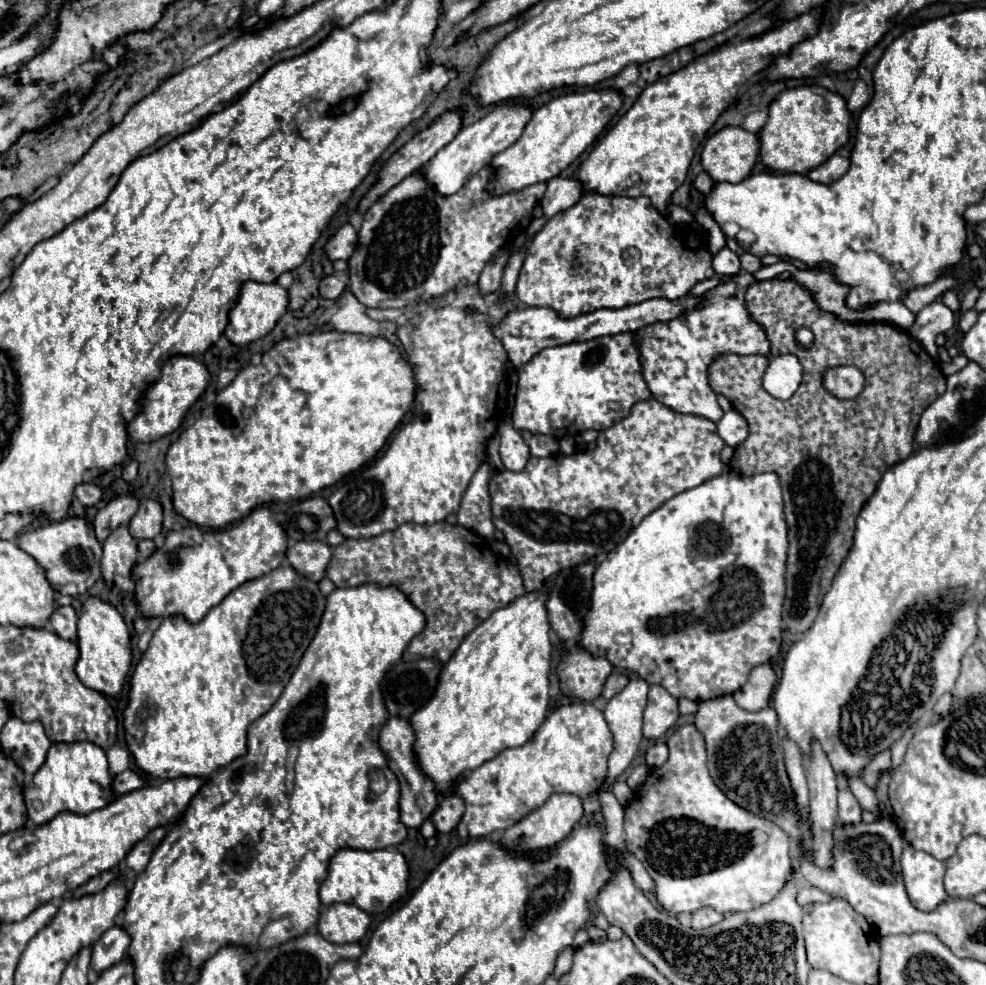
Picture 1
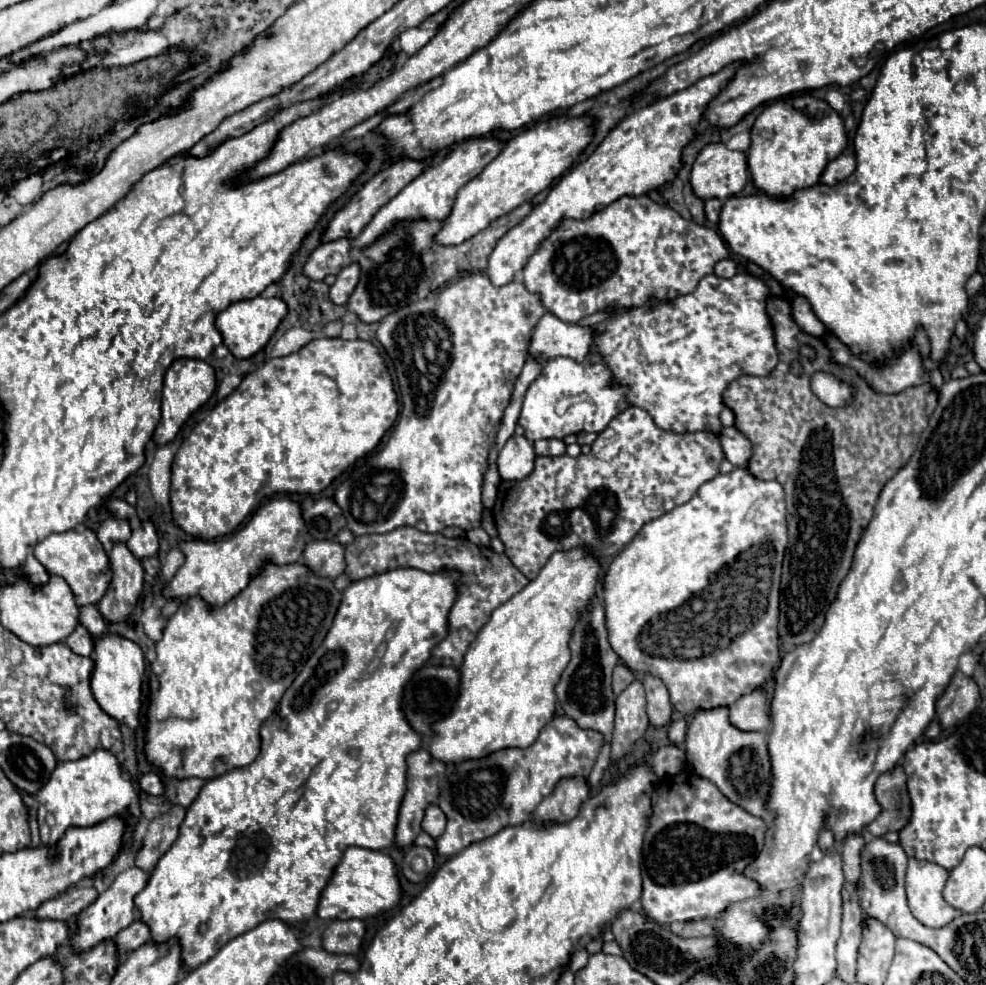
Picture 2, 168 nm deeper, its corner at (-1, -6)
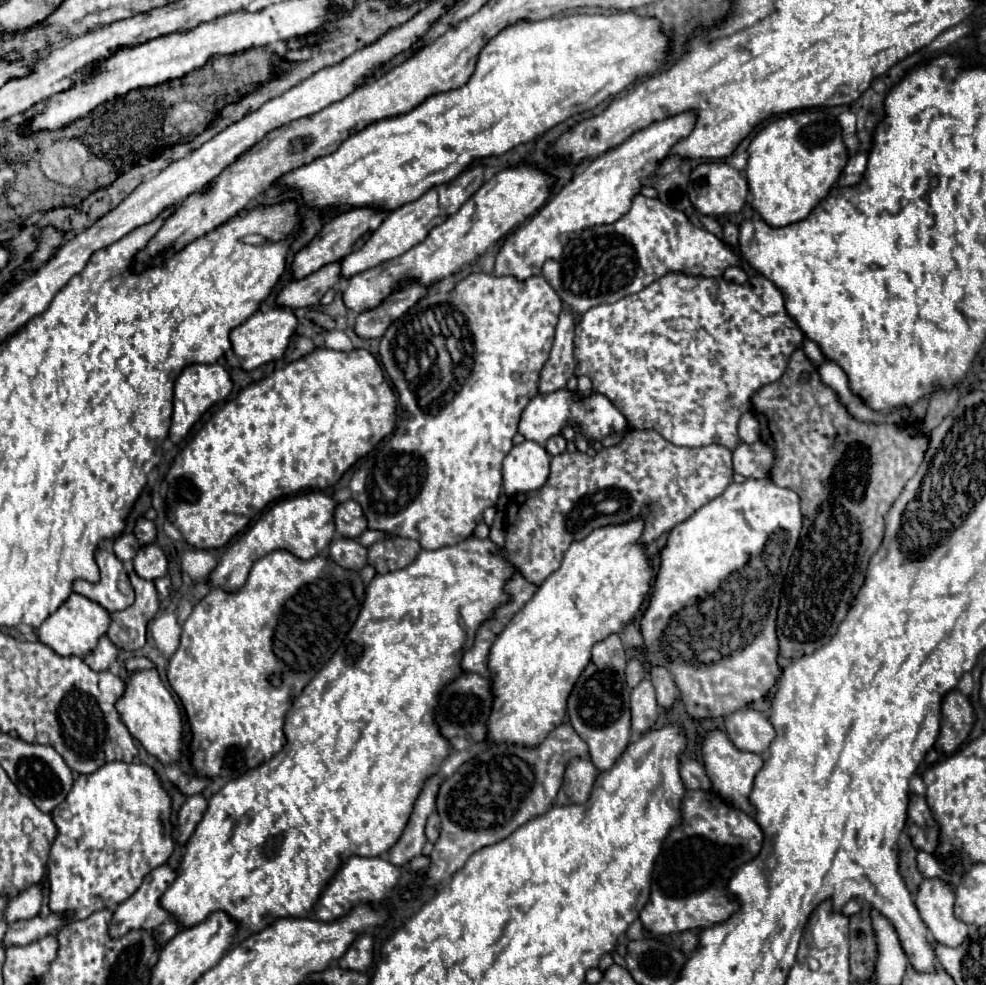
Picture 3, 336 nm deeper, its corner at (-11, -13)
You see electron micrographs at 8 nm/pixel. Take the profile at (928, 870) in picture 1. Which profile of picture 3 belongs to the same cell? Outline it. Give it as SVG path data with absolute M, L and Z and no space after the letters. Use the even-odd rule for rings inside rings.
M923 880L915 904L935 942L943 946L959 946L967 938L967 924L953 916L955 894L943 880Z

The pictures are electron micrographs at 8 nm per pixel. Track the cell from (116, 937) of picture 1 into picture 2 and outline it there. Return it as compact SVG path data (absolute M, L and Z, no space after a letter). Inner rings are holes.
M135 921L133 925L125 927L121 933L117 933L113 937L113 943L117 947L117 955L123 957L125 953L131 953L135 949L139 949L141 945L145 945L149 941L149 929L143 921Z

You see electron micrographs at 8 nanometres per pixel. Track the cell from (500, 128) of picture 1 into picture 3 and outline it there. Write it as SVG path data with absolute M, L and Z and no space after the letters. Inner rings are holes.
M475 166L467 172L463 172L461 176L453 178L447 184L433 186L431 190L427 190L415 202L405 204L405 206L389 212L387 218L383 220L383 224L363 244L363 248L351 252L347 258L341 260L341 276L351 278L351 276L355 276L359 272L365 272L369 268L375 268L375 266L379 266L379 264L383 264L391 258L397 258L403 252L407 252L409 248L413 248L415 244L423 242L425 236L429 234L429 230L443 224L451 214L455 214L465 204L465 200L469 200L481 188L481 184L483 184L483 166Z

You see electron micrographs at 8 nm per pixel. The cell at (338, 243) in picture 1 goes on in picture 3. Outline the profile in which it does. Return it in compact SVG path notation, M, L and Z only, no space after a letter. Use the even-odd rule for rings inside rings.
M339 262L327 264L303 280L293 280L281 288L275 302L283 308L305 308L319 304L321 296L341 280Z

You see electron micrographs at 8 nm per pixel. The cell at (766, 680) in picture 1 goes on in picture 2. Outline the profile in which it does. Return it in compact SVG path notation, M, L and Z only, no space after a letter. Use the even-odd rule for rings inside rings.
M755 689L729 705L729 719L743 731L765 731L769 725L767 693L763 689Z

